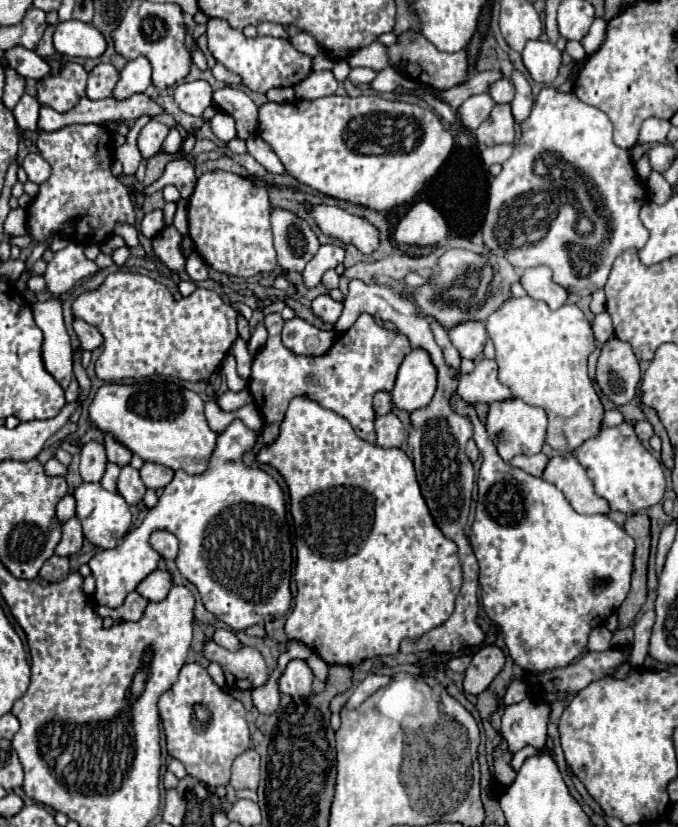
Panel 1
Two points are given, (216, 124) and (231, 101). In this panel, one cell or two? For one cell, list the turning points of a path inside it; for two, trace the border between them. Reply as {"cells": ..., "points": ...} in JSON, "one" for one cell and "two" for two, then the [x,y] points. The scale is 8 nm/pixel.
{"cells":"two","points":[[217,110],[222,111],[222,113],[228,113],[228,115],[231,115],[234,118],[238,138]]}

